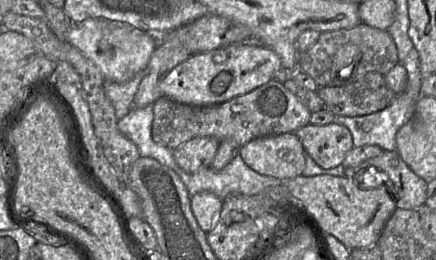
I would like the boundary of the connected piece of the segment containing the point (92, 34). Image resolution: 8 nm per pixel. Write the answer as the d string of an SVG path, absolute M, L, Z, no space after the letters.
M87 18L80 23L71 21L66 41L90 59L100 69L105 80L116 83L125 83L146 69L157 47L156 39L147 32L128 23L105 18Z

